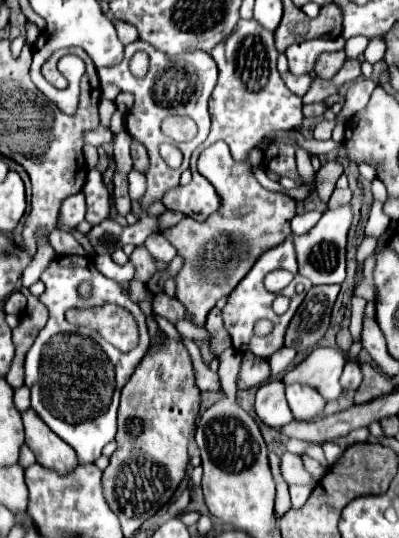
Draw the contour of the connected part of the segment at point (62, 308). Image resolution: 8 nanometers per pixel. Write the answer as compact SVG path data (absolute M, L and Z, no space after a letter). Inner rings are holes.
M56 256L42 272L40 280L46 286L40 302L48 308L50 318L26 356L26 386L32 390L32 408L40 414L40 418L50 426L52 432L56 432L76 450L82 464L90 464L96 462L102 448L114 440L120 390L148 352L150 336L146 330L144 312L126 296L118 282L98 272L92 258ZM84 280L90 280L94 288L88 300L82 300L76 292L78 284ZM106 302L124 306L134 314L140 328L140 346L136 346L136 350L120 354L120 350L104 342L94 330L68 324L64 318L68 308L88 308Z

